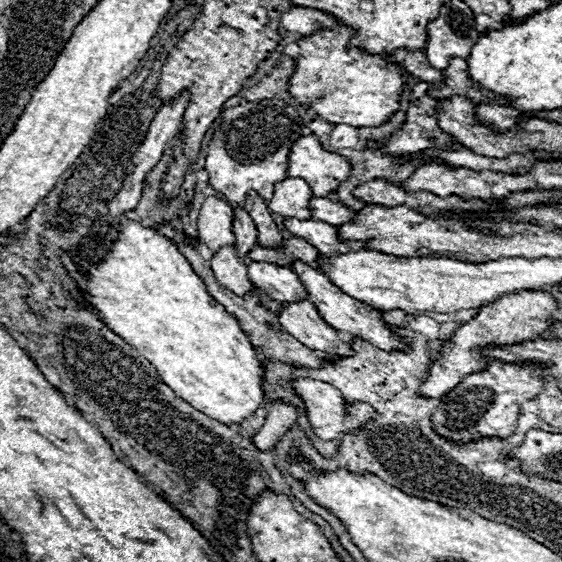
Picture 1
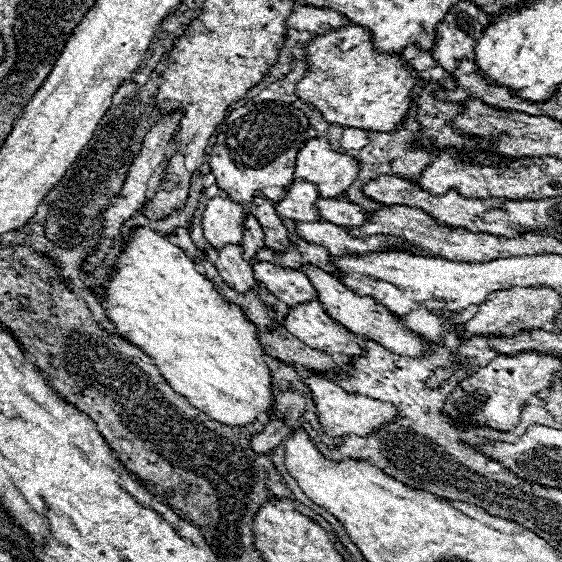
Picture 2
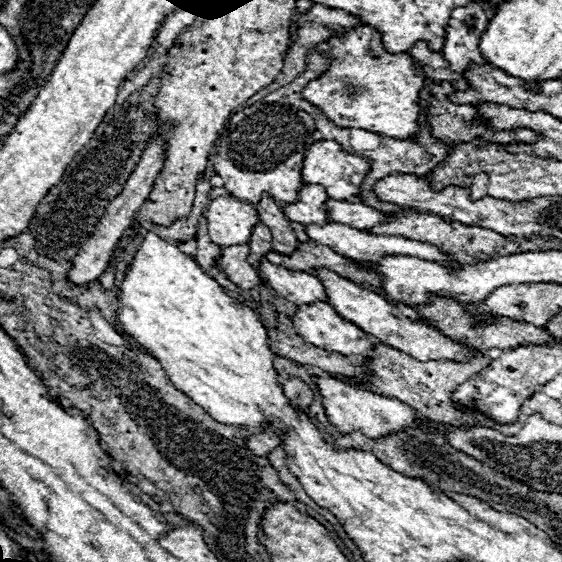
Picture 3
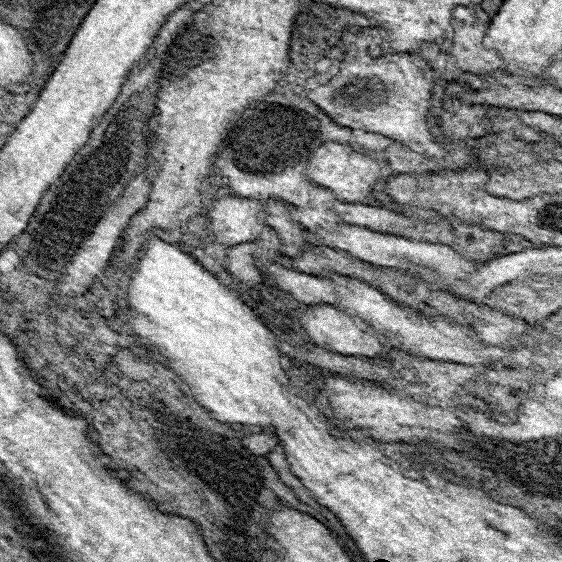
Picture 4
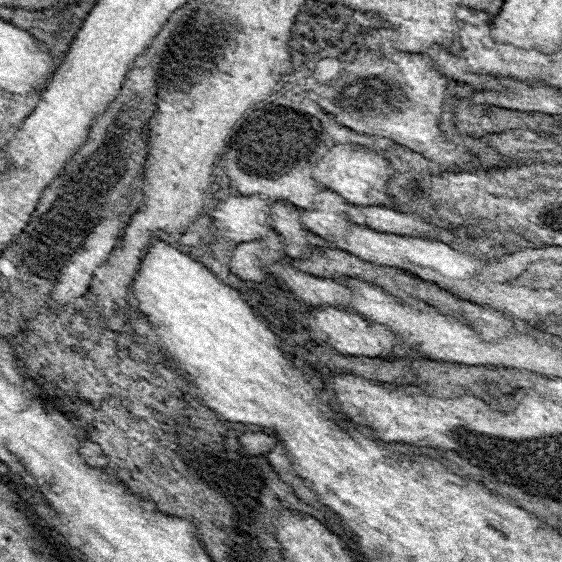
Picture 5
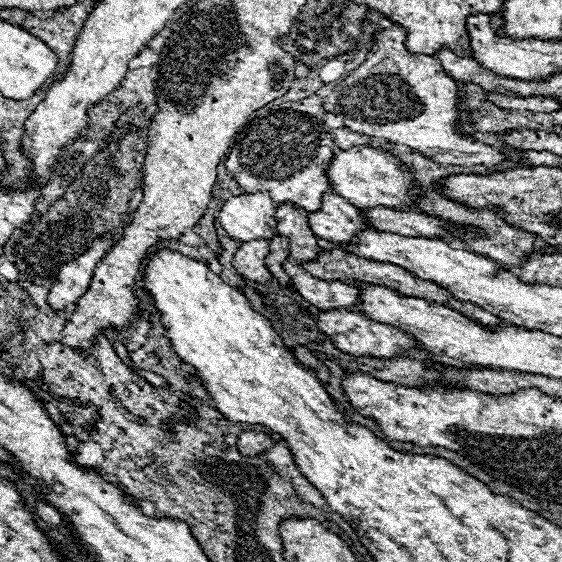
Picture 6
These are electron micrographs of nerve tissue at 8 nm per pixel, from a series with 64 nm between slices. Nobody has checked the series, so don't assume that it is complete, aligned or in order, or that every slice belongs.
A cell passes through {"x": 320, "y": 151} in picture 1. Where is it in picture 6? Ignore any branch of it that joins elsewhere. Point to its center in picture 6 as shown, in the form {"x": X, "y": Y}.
{"x": 370, "y": 179}

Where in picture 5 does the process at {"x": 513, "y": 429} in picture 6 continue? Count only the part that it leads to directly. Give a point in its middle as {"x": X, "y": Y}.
{"x": 538, "y": 446}

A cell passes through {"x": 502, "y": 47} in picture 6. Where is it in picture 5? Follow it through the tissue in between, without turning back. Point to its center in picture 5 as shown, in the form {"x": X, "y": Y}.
{"x": 482, "y": 56}

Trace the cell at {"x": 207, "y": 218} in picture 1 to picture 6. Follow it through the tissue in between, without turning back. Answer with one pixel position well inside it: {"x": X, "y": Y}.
{"x": 248, "y": 217}

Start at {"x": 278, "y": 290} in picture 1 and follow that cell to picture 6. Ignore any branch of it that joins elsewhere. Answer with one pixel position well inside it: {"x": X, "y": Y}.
{"x": 331, "y": 295}

